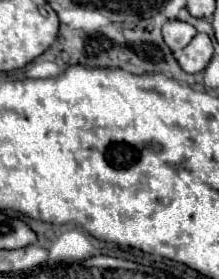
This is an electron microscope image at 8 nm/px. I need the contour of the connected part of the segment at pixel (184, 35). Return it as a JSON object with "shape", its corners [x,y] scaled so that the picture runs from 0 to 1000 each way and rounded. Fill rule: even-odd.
{"shape":[[[758,75],[740,97],[749,147],[785,183],[840,176],[840,161],[858,161],[895,118],[904,111],[868,82],[840,82],[840,75]]]}

